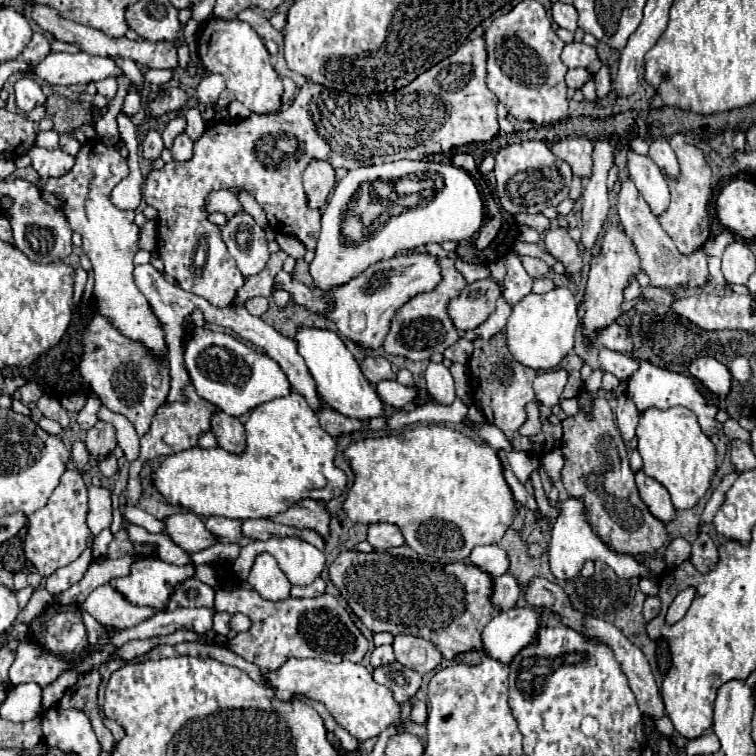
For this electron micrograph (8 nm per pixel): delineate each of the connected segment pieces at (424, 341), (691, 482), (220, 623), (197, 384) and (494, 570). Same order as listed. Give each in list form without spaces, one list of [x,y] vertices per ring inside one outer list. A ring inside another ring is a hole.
[[[448,256],[438,258],[438,262],[440,262],[440,274],[442,274],[440,286],[436,286],[436,290],[430,290],[428,294],[416,294],[416,298],[410,298],[404,306],[400,306],[400,310],[396,310],[384,340],[386,354],[404,356],[408,360],[420,362],[420,360],[428,360],[436,352],[444,352],[448,346],[452,346],[458,340],[460,334],[446,312],[446,304],[450,298],[456,298],[460,294],[460,290],[466,286],[466,280],[456,270],[452,258]]]
[[[682,406],[668,410],[650,408],[640,414],[636,436],[638,452],[644,460],[642,470],[670,492],[676,510],[694,508],[708,492],[712,476],[716,474],[716,448],[712,440],[700,430],[696,416]]]
[[[216,612],[216,614],[214,614],[212,632],[214,632],[214,634],[222,634],[222,636],[226,636],[226,634],[230,632],[230,628],[228,628],[228,620],[230,620],[230,614],[228,614],[228,612]]]
[[[194,328],[192,332],[188,332],[184,344],[184,364],[198,396],[212,402],[230,416],[242,416],[272,398],[288,396],[292,392],[292,386],[276,360],[272,360],[268,354],[248,348],[244,342],[236,340],[230,334],[220,334],[208,328]],[[212,346],[224,348],[228,358],[212,356],[208,352]],[[246,378],[250,378],[250,382],[244,382]]]
[[[476,546],[470,554],[470,562],[488,572],[492,578],[506,574],[510,566],[506,550],[502,550],[500,546]]]

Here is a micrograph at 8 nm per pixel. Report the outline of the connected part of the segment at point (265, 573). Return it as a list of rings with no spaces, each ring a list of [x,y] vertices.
[[[260,554],[256,558],[248,582],[264,600],[272,600],[272,602],[286,600],[292,588],[290,580],[286,578],[286,574],[280,570],[278,562],[270,554]]]

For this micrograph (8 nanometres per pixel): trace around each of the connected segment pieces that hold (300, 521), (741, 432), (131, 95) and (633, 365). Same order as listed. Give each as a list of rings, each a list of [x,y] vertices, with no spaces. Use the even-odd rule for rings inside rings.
[[[302,500],[300,504],[290,506],[284,514],[274,516],[274,522],[304,530],[316,530],[320,534],[320,538],[328,540],[330,538],[330,512],[326,508],[324,502],[314,502],[314,500]]]
[[[726,420],[722,432],[724,432],[730,440],[738,438],[738,440],[742,440],[742,442],[750,442],[750,434],[748,434],[748,430],[740,428],[740,424],[738,424],[736,420]]]
[[[130,88],[128,94],[125,96],[121,113],[126,114],[126,116],[132,116],[132,114],[136,114],[140,110],[140,106],[142,106],[140,94],[138,92],[132,92],[132,88]]]
[[[600,348],[600,364],[604,372],[610,372],[620,380],[626,380],[630,374],[638,370],[638,360],[630,358],[628,354],[612,352],[608,348]]]

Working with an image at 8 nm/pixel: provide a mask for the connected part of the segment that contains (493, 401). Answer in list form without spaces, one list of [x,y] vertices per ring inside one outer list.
[[[494,334],[488,340],[476,338],[474,340],[474,354],[470,358],[470,376],[472,376],[472,398],[474,398],[474,406],[478,406],[482,410],[482,414],[486,416],[488,422],[492,422],[494,426],[498,426],[508,440],[512,442],[512,446],[516,450],[524,450],[524,452],[532,452],[538,456],[548,454],[550,450],[554,450],[556,446],[560,446],[562,440],[562,426],[552,426],[548,422],[548,416],[554,414],[558,420],[564,420],[566,414],[562,412],[560,406],[554,408],[542,408],[542,432],[538,436],[530,436],[524,438],[518,434],[518,428],[524,422],[524,406],[534,398],[534,390],[532,390],[532,380],[536,378],[536,370],[520,366],[520,362],[514,360],[514,356],[508,350],[506,338],[504,334]]]

